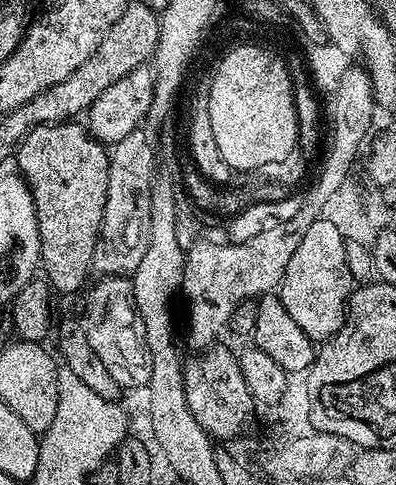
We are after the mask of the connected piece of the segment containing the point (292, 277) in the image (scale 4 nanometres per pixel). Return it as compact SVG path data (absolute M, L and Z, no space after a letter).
M319 220L311 224L295 248L285 269L284 280L278 286L280 301L290 316L314 343L323 343L344 326L348 298L354 282L350 267L346 267L345 239L334 224Z

